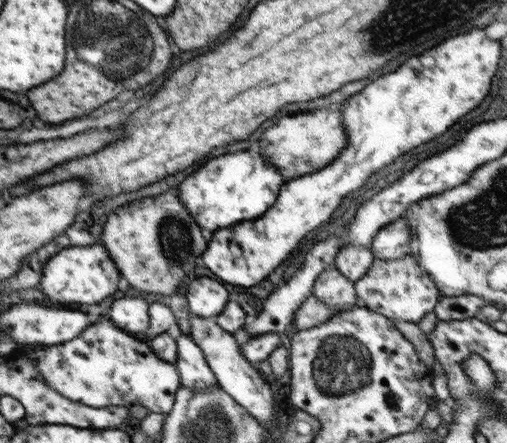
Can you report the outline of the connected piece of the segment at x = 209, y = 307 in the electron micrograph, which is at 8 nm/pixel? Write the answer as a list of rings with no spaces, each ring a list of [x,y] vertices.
[[[206,276],[192,280],[186,294],[191,314],[206,319],[216,318],[225,309],[229,298],[222,284]]]

